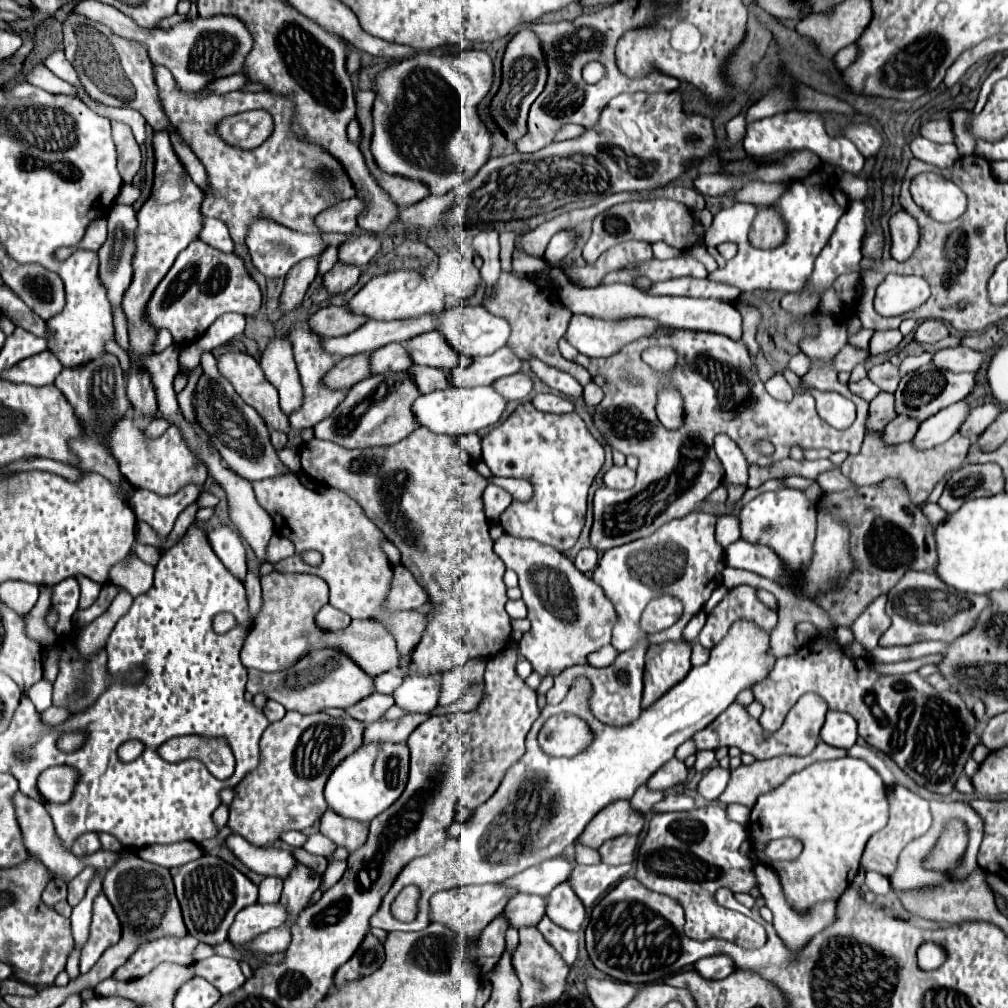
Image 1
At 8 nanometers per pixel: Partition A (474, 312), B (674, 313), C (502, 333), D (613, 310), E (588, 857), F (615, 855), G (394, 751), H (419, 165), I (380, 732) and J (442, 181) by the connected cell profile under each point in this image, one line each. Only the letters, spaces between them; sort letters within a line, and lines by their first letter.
A C
B D
E
F
G
H J
I

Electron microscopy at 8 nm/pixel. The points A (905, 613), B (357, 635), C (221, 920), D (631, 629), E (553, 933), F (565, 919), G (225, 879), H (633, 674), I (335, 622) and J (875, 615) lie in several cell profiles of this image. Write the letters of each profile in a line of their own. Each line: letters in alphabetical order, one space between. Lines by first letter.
A
B
C G
D
E
F
H
I
J

